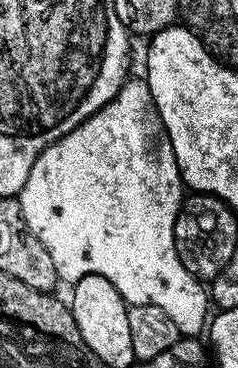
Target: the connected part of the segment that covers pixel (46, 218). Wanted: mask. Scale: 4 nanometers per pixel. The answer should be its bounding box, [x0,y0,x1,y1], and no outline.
[19,78,211,337]

